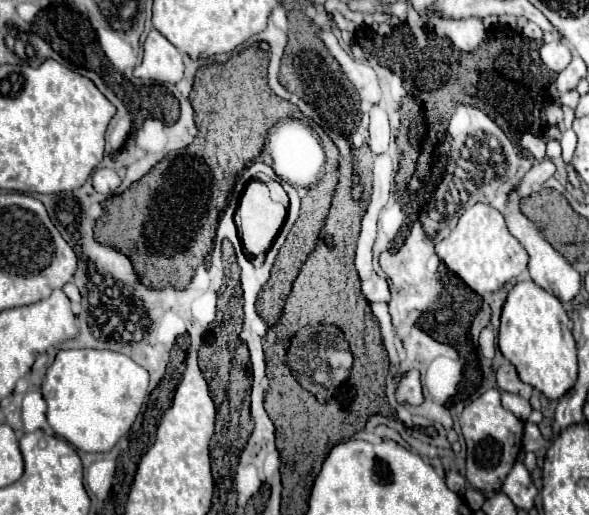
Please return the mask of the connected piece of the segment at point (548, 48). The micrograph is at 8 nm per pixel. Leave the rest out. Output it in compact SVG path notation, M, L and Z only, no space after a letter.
M561 38L543 44L539 52L541 52L541 60L543 60L543 64L545 64L549 70L553 70L553 72L561 72L561 70L565 70L567 64L569 64L571 58L573 58L569 46L567 46L565 40L561 40Z

